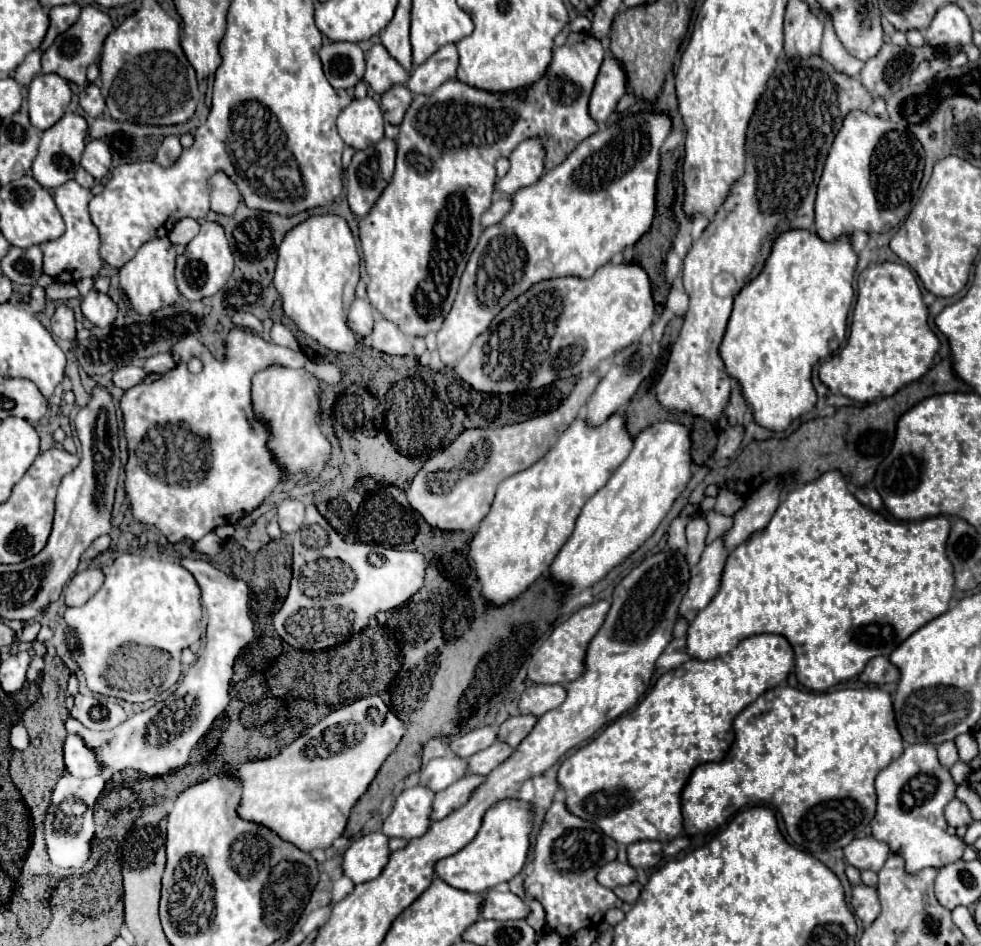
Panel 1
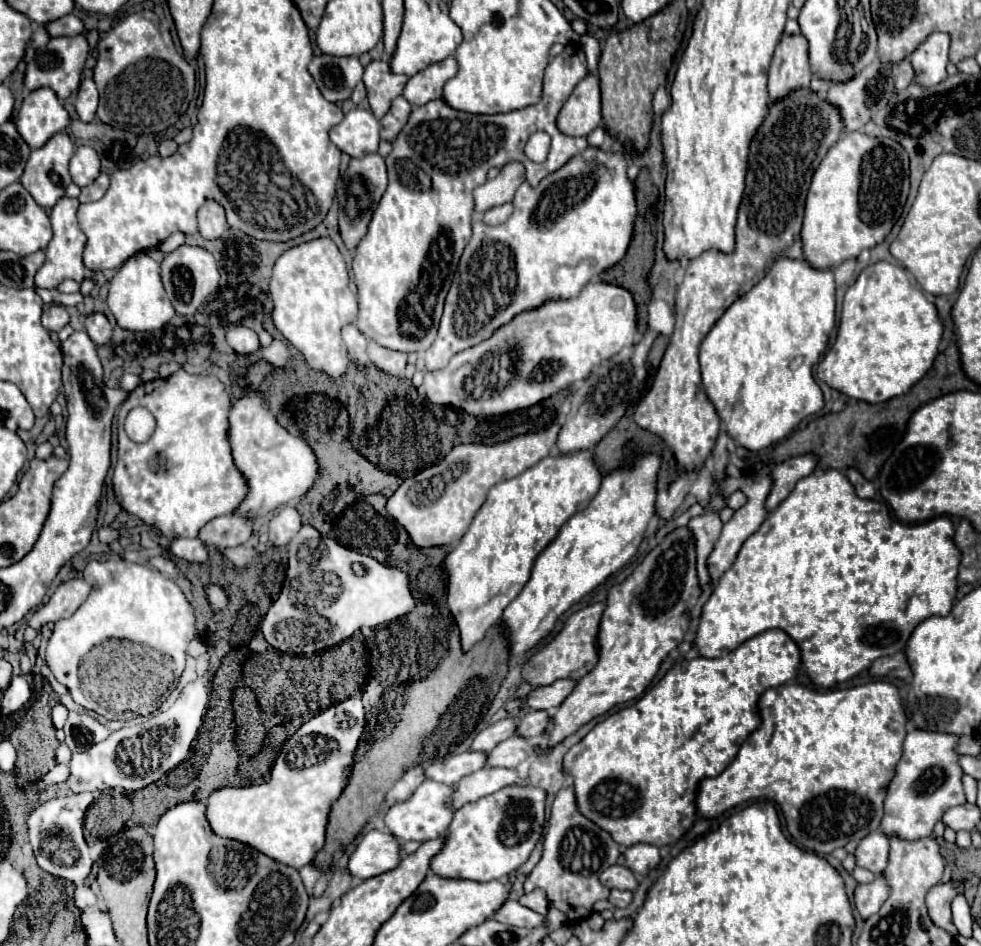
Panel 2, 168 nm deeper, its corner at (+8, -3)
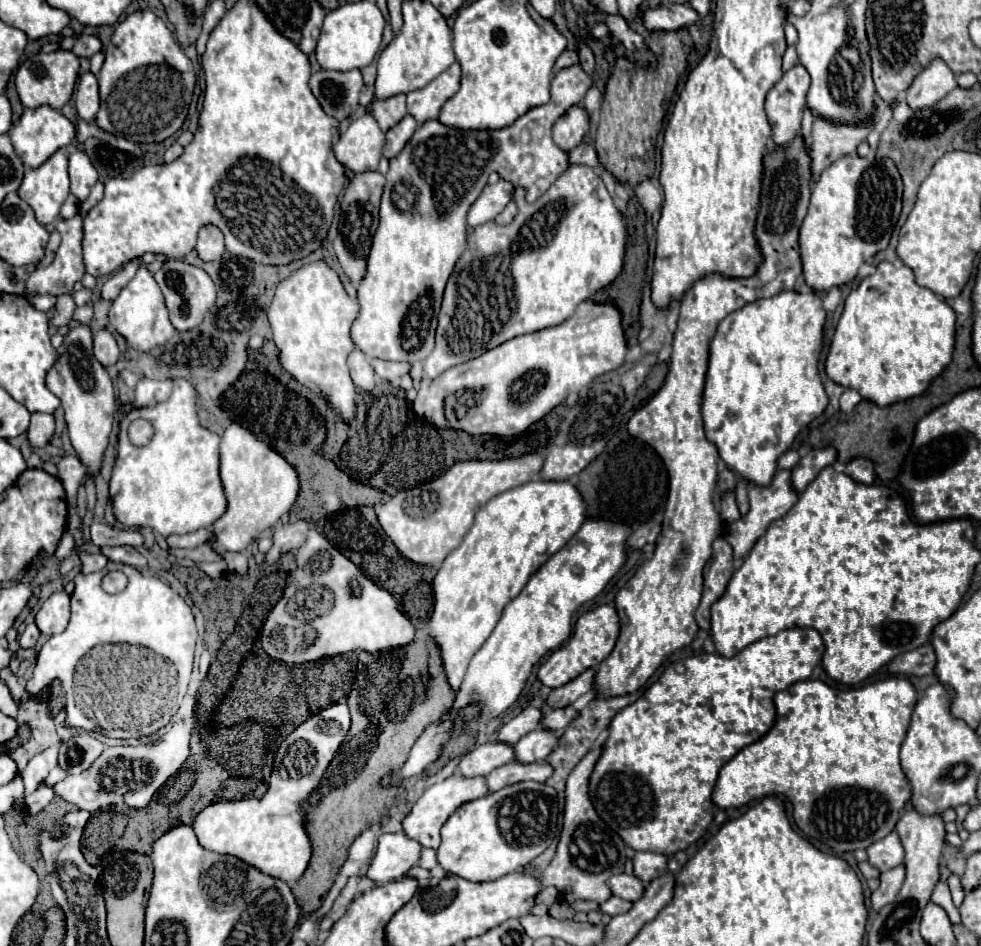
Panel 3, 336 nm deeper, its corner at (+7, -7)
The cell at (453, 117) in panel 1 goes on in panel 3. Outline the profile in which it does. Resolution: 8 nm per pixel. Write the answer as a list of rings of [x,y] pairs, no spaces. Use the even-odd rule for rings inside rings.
[[[576,64],[560,70],[554,76],[550,86],[552,98],[548,104],[528,110],[510,128],[498,132],[470,132],[468,136],[468,130],[456,130],[440,124],[438,120],[428,120],[414,132],[404,150],[394,160],[390,160],[390,170],[386,174],[386,186],[380,204],[380,224],[368,256],[368,274],[358,286],[360,314],[350,330],[350,338],[358,350],[370,358],[402,360],[410,364],[424,360],[434,350],[434,330],[438,322],[442,292],[456,260],[466,248],[468,208],[480,196],[490,172],[498,172],[504,180],[512,182],[514,188],[524,188],[528,202],[534,202],[540,194],[544,194],[544,190],[548,190],[552,182],[564,172],[564,168],[568,168],[566,154],[552,140],[552,126],[568,108],[584,100],[590,86],[590,76]],[[524,128],[528,130],[528,142],[522,140]]]

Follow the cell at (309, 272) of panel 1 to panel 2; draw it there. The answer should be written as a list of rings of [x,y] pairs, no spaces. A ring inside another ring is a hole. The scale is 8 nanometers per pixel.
[[[315,238],[315,240],[297,244],[297,246],[285,250],[277,258],[273,276],[269,282],[269,292],[271,292],[271,298],[275,304],[275,308],[273,308],[275,328],[305,356],[305,362],[311,368],[323,370],[333,378],[343,376],[347,370],[347,364],[349,364],[347,346],[341,338],[341,328],[347,322],[355,322],[355,318],[357,318],[357,296],[351,294],[347,284],[349,284],[349,274],[347,274],[345,258],[331,238]]]

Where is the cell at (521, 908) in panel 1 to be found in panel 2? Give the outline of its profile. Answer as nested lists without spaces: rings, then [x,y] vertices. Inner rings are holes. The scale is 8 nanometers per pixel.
[[[507,898],[501,908],[493,914],[493,918],[497,922],[503,922],[503,924],[511,924],[511,926],[525,926],[525,928],[535,928],[535,926],[541,926],[543,924],[543,916],[521,906],[515,898]]]

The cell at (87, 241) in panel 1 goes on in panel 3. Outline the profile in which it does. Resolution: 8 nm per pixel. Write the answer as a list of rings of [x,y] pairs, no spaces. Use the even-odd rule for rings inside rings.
[[[76,214],[70,220],[58,218],[56,230],[62,234],[62,244],[52,260],[52,264],[44,268],[36,268],[30,272],[26,280],[26,296],[34,294],[72,294],[74,282],[84,276],[82,262],[82,218]]]

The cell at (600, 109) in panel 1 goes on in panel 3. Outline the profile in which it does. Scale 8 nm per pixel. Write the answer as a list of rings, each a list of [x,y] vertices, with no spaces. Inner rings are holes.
[[[572,106],[572,110],[568,110],[568,114],[564,114],[556,122],[552,136],[560,150],[570,152],[572,148],[576,148],[582,142],[582,138],[588,132],[590,132],[590,116],[586,114],[586,110],[582,106]]]

